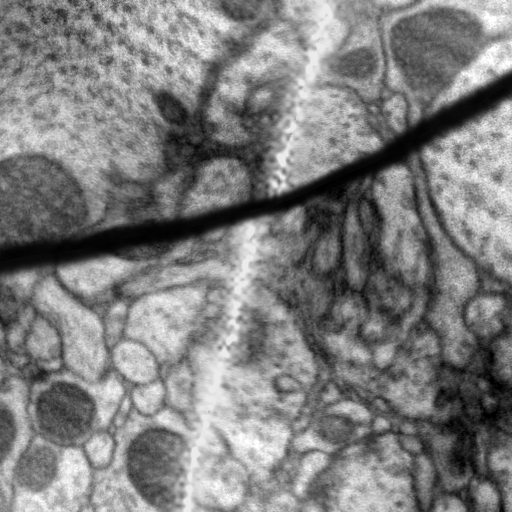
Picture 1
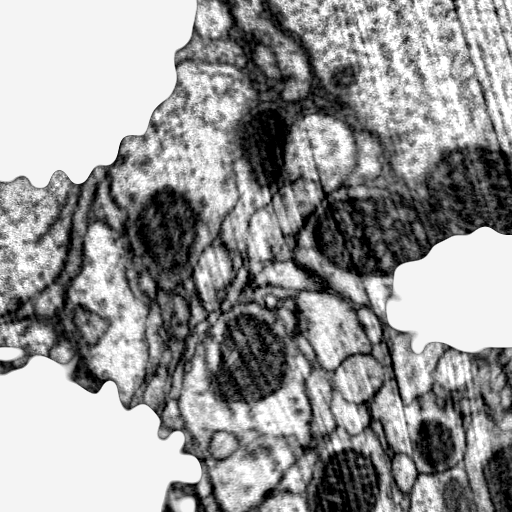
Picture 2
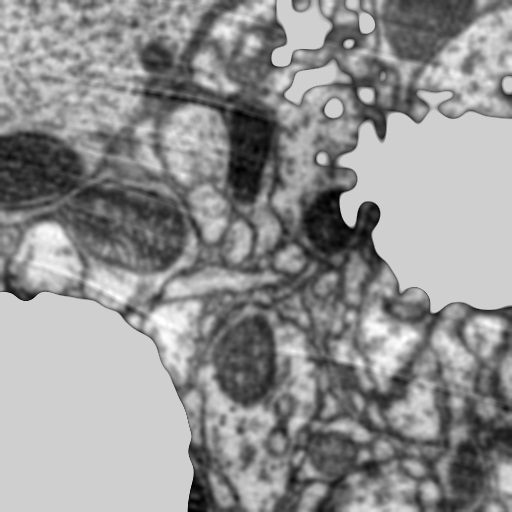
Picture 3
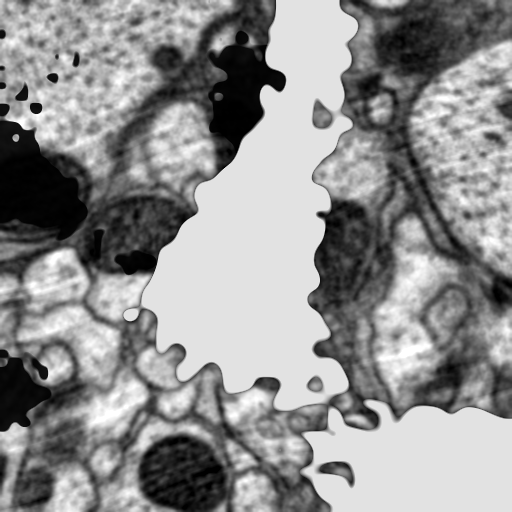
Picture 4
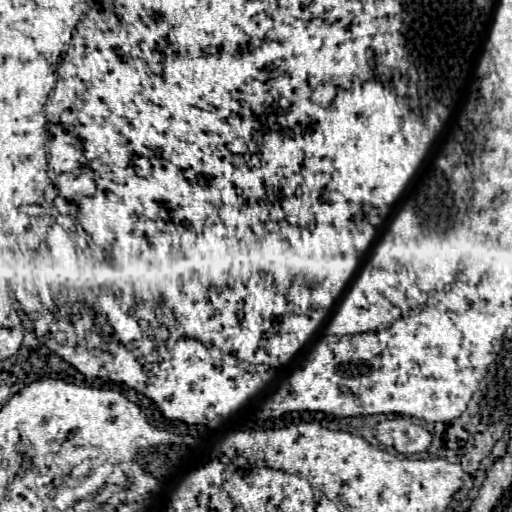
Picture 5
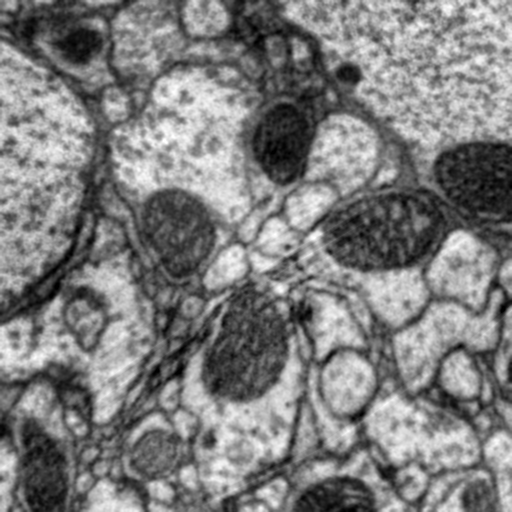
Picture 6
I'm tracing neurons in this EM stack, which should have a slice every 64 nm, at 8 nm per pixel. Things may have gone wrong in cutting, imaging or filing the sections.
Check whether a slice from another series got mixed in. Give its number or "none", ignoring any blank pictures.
5

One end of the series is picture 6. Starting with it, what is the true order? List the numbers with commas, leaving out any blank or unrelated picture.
6, 4, 2, 3, 1

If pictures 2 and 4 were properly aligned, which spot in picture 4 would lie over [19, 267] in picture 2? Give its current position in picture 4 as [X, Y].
[498, 242]

